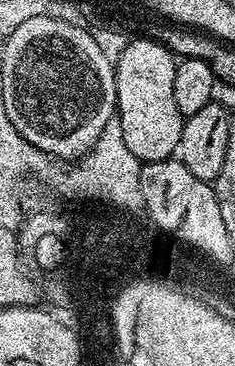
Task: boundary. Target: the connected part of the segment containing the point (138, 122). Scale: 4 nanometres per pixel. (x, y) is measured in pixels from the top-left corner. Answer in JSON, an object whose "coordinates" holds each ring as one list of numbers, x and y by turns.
{"coordinates":[[148,36,134,37,115,63,113,75,117,89,115,117,123,124,123,144,135,152,142,164,172,158,185,123,175,108,175,68,178,59,162,42,154,42]]}

